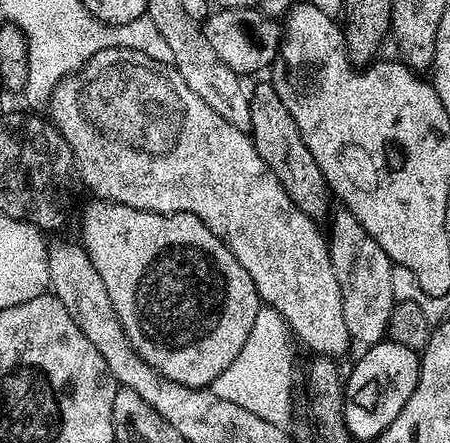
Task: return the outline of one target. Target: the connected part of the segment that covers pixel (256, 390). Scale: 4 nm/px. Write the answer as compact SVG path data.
M262 307L254 315L254 327L250 327L250 339L238 351L234 363L218 375L211 383L211 390L218 399L227 399L229 403L238 403L246 411L254 411L266 423L287 426L292 417L292 345L294 338L287 323L278 315L278 311Z

